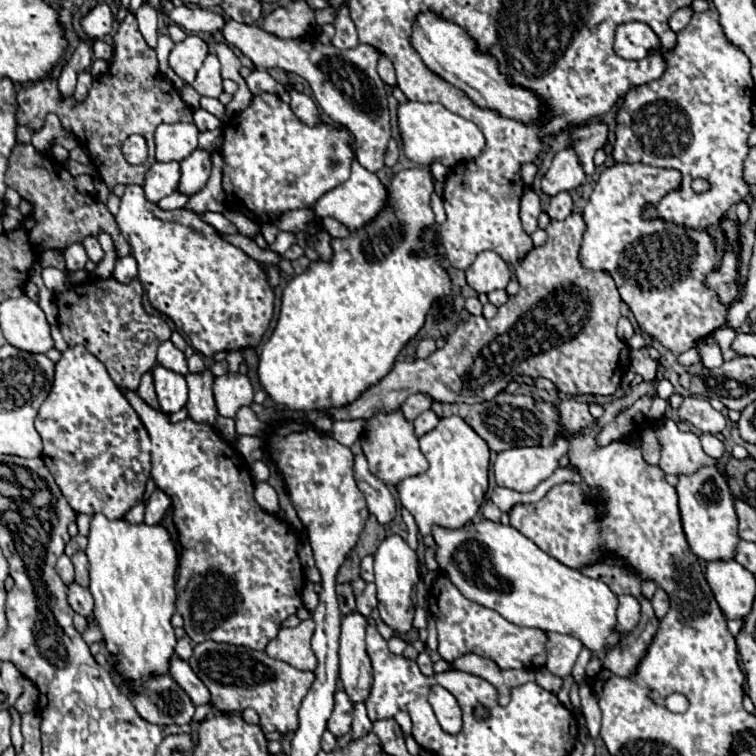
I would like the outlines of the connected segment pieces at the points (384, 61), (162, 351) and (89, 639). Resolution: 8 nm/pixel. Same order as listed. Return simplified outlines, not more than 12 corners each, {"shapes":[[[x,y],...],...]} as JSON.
{"shapes":[[[386,55],[378,61],[378,75],[390,87],[396,85],[394,67]],[[172,341],[160,343],[158,363],[186,375],[184,353]],[[88,621],[82,634],[88,645],[102,641],[103,635],[96,624]]]}

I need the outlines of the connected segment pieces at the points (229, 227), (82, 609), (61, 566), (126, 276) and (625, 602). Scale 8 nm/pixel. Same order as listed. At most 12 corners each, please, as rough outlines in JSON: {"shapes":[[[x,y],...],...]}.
{"shapes":[[[207,211],[200,216],[220,234],[238,233],[222,213]],[[72,583],[68,603],[84,617],[92,615],[90,591]],[[62,555],[56,573],[66,585],[74,581],[70,557]],[[132,255],[116,261],[112,279],[130,283],[136,277],[136,259]],[[620,595],[618,629],[632,631],[640,619],[640,601]]]}

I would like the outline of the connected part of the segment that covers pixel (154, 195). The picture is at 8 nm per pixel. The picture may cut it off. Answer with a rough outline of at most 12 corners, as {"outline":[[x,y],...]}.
{"outline":[[154,163],[144,175],[144,195],[156,203],[180,179],[180,163]]}

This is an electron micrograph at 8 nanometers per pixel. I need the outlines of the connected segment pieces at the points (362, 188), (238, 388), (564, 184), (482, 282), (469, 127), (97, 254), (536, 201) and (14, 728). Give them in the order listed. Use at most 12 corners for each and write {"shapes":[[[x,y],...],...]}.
{"shapes":[[[352,161],[346,183],[324,193],[316,217],[348,229],[374,221],[388,203],[376,173]],[[226,373],[214,381],[222,417],[252,405],[246,375]],[[576,151],[556,153],[542,189],[572,191],[586,181]],[[482,251],[466,269],[476,293],[504,289],[510,267],[494,251]],[[438,103],[396,111],[404,155],[454,167],[486,145],[472,121]],[[94,237],[84,239],[88,257],[98,265],[104,251]],[[528,189],[522,197],[520,219],[524,231],[538,229],[540,197]],[[10,708],[11,743],[20,753],[23,745],[21,715]]]}

